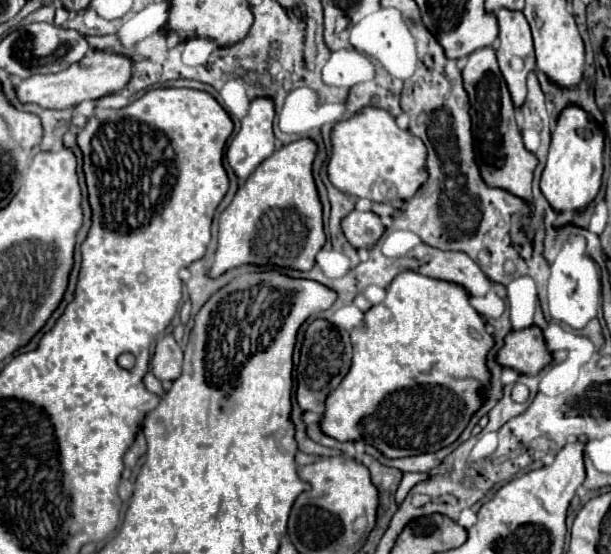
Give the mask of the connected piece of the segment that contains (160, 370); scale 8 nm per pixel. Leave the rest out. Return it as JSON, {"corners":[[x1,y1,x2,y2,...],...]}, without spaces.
{"corners":[[165,335,153,353,151,359,151,373,161,381,175,381,181,375,183,365,183,351,173,339,173,335]]}

